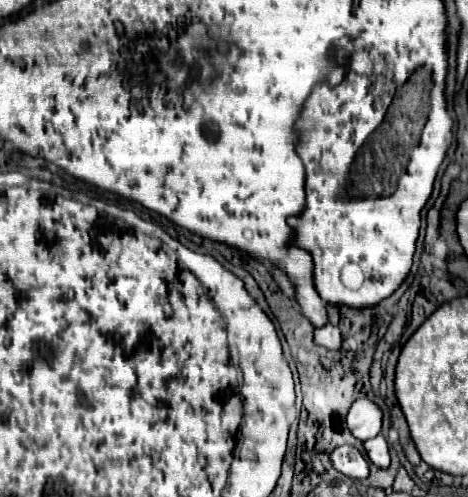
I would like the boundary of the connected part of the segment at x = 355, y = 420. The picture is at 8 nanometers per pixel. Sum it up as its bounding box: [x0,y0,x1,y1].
[347,398,383,442]

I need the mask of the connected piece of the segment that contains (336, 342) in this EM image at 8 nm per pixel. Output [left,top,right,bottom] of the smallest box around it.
[315,324,343,350]

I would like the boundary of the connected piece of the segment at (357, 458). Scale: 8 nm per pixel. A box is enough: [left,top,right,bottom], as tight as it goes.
[331,446,369,480]

